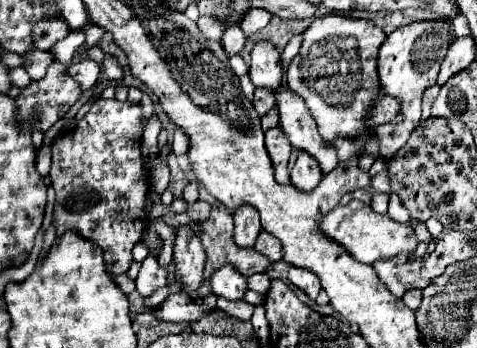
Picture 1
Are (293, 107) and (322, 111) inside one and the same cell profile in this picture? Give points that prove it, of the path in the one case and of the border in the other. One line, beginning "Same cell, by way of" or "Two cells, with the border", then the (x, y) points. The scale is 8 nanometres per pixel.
Two cells, with the border (289, 88), (303, 99), (313, 119), (315, 119), (319, 133), (324, 136), (326, 142), (329, 142), (330, 146), (333, 146), (334, 149)

